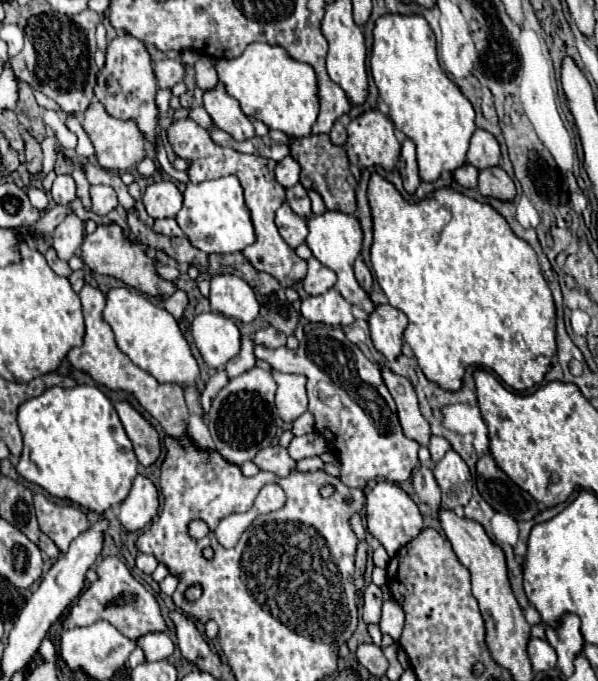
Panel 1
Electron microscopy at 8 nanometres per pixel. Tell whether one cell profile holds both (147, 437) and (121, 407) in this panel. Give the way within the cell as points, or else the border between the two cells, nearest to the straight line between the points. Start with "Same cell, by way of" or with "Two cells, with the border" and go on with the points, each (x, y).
Same cell, by way of (138, 421)

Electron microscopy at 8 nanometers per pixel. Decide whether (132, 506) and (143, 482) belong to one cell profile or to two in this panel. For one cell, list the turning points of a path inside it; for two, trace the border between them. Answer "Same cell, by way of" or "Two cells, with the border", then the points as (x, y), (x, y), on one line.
Same cell, by way of (137, 487)

